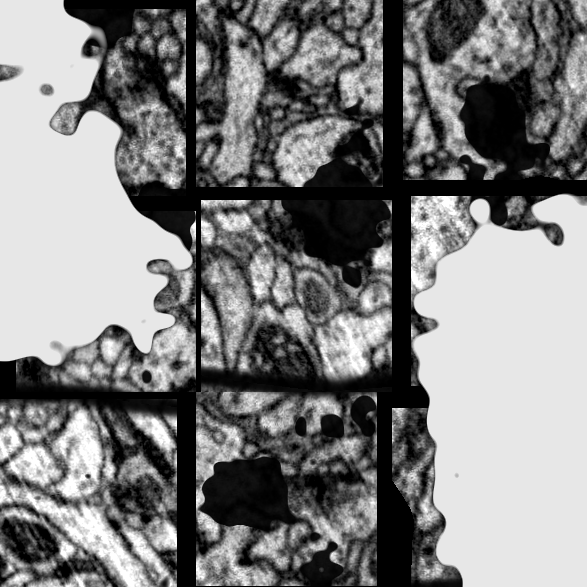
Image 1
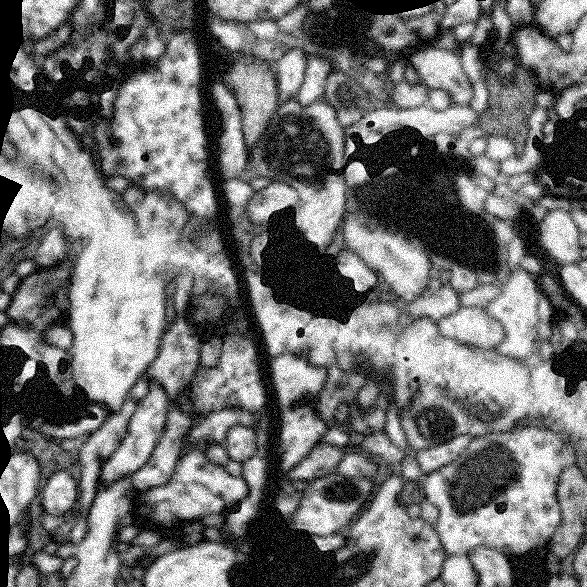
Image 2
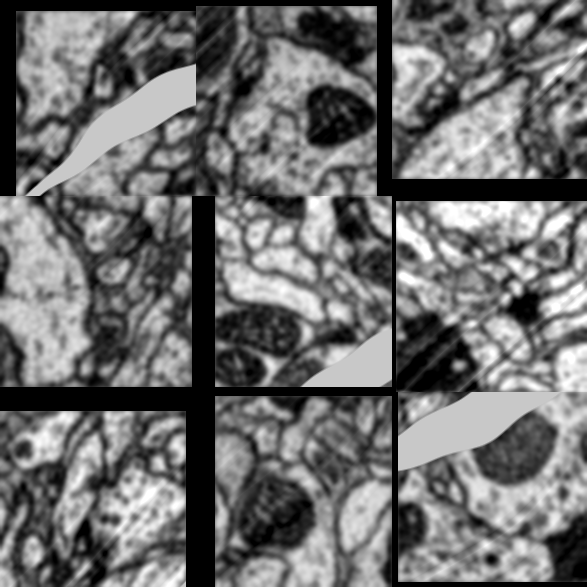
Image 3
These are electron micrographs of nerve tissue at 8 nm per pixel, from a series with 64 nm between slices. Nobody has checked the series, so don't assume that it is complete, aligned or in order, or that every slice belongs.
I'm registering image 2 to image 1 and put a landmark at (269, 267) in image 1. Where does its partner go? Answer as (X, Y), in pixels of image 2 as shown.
(296, 75)

